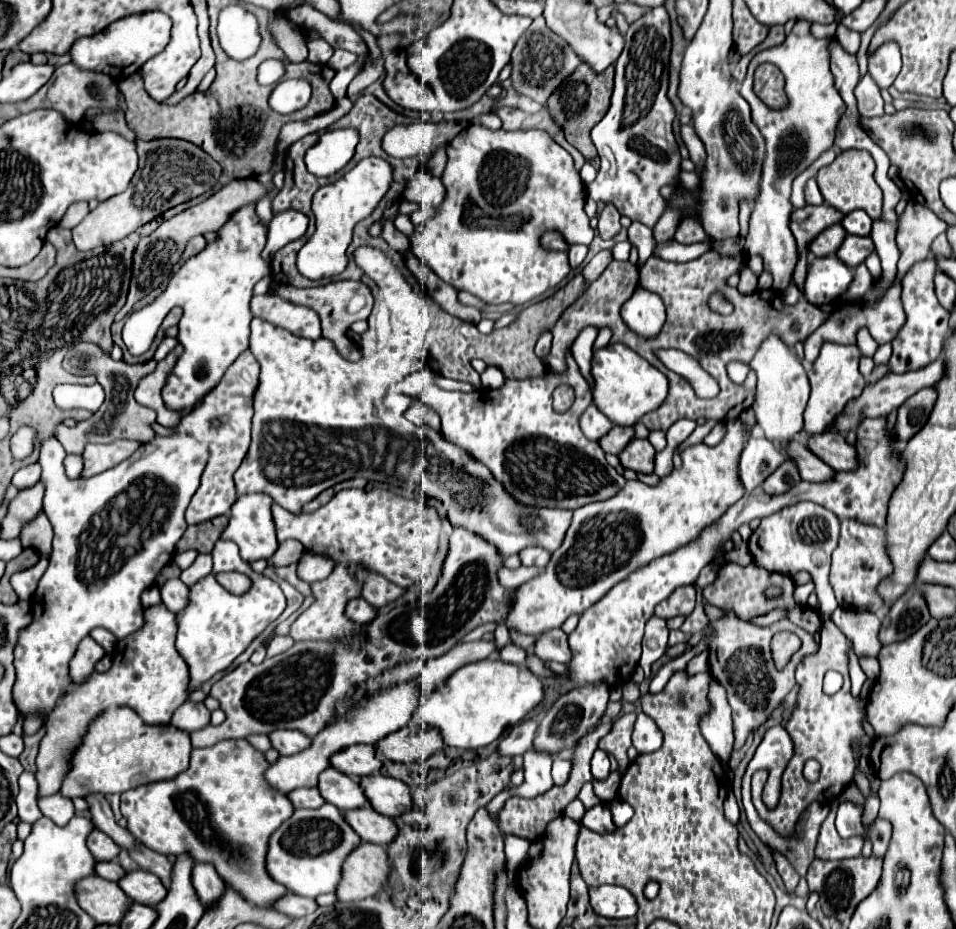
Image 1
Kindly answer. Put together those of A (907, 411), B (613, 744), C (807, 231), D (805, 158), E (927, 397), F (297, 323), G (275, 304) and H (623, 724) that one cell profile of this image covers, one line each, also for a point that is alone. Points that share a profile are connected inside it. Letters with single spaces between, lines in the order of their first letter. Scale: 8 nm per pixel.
A E
B H
C
D
F G

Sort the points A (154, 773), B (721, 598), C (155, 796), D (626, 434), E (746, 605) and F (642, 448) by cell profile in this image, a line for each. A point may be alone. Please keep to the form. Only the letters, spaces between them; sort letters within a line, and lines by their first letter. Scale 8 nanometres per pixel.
A
B E
C
D
F

